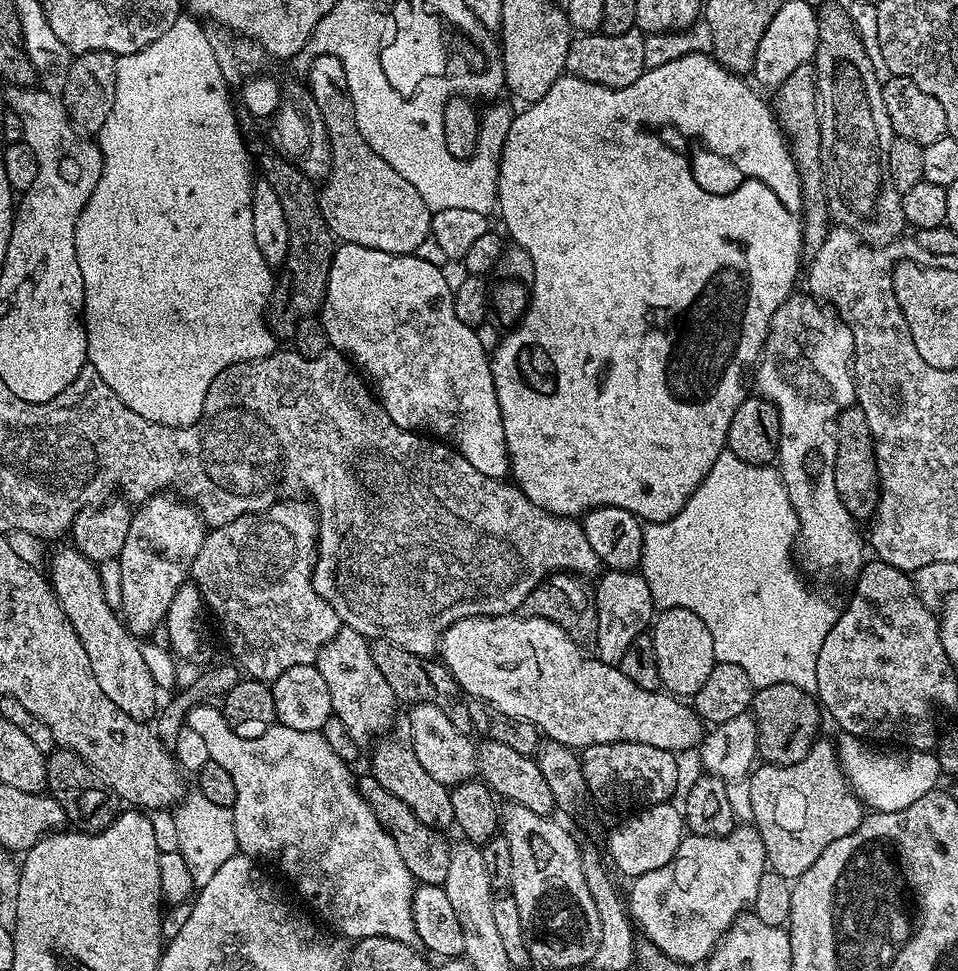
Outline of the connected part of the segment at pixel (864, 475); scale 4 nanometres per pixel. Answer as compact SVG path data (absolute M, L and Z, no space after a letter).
M859 406L842 410L834 421L836 438L836 461L834 462L834 486L838 488L838 498L842 506L857 522L871 521L876 514L876 503L880 501L880 482L876 474L876 456L872 453L872 435L870 426L866 426L866 414L862 414Z

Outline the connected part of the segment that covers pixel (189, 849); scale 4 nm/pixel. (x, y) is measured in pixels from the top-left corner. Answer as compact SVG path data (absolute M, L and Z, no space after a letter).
M192 790L175 805L174 815L178 830L177 851L182 854L182 858L186 858L186 867L190 870L193 885L210 882L210 878L218 871L218 866L230 862L230 858L238 852L232 810L210 802L203 794Z

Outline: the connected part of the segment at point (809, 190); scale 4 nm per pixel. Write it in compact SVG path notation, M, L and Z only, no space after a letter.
M811 63L798 66L785 82L775 89L776 98L772 109L776 114L781 131L792 149L792 158L799 172L800 193L803 196L804 230L803 251L807 257L815 256L832 229L832 219L828 210L827 188L824 171L821 170L821 130L816 116L815 69Z

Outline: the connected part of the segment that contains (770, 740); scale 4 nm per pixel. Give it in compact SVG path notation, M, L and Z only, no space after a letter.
M768 682L763 688L755 689L750 713L757 724L759 759L769 764L790 766L794 762L802 762L802 758L806 758L806 754L821 735L821 705L813 693L802 691L796 682L793 684Z

